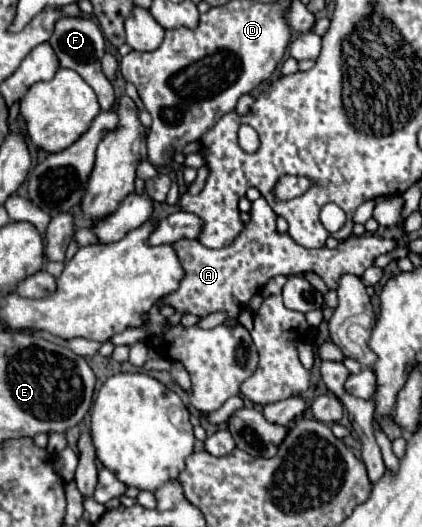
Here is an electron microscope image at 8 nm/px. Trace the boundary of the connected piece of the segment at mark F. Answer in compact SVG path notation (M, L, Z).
M61 16L55 22L53 34L47 40L51 44L51 48L55 50L55 56L59 60L61 68L71 68L75 70L97 94L101 110L111 110L115 106L115 96L113 96L113 86L111 82L105 78L103 70L101 70L101 58L105 54L105 38L103 32L99 30L99 26L87 18L69 18L69 16Z

